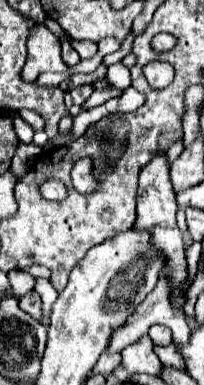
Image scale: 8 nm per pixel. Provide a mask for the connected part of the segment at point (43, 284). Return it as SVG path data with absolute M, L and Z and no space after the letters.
M37 279L35 291L41 297L41 311L43 311L41 323L47 327L49 325L49 311L51 311L51 305L55 303L55 299L57 299L57 291L53 289L53 285L47 279Z

